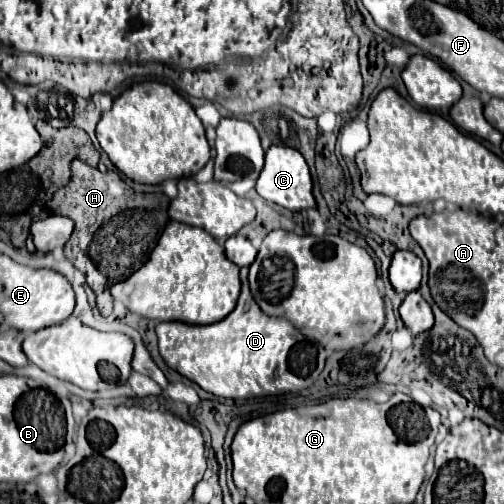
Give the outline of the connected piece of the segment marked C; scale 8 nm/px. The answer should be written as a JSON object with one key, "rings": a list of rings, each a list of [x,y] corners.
{"rings":[[[271,146],[269,150],[265,150],[265,166],[257,178],[255,188],[257,188],[261,198],[265,198],[267,202],[275,202],[275,204],[279,204],[291,212],[315,208],[315,198],[311,192],[311,188],[313,188],[311,174],[309,174],[305,158],[295,148]]]}

